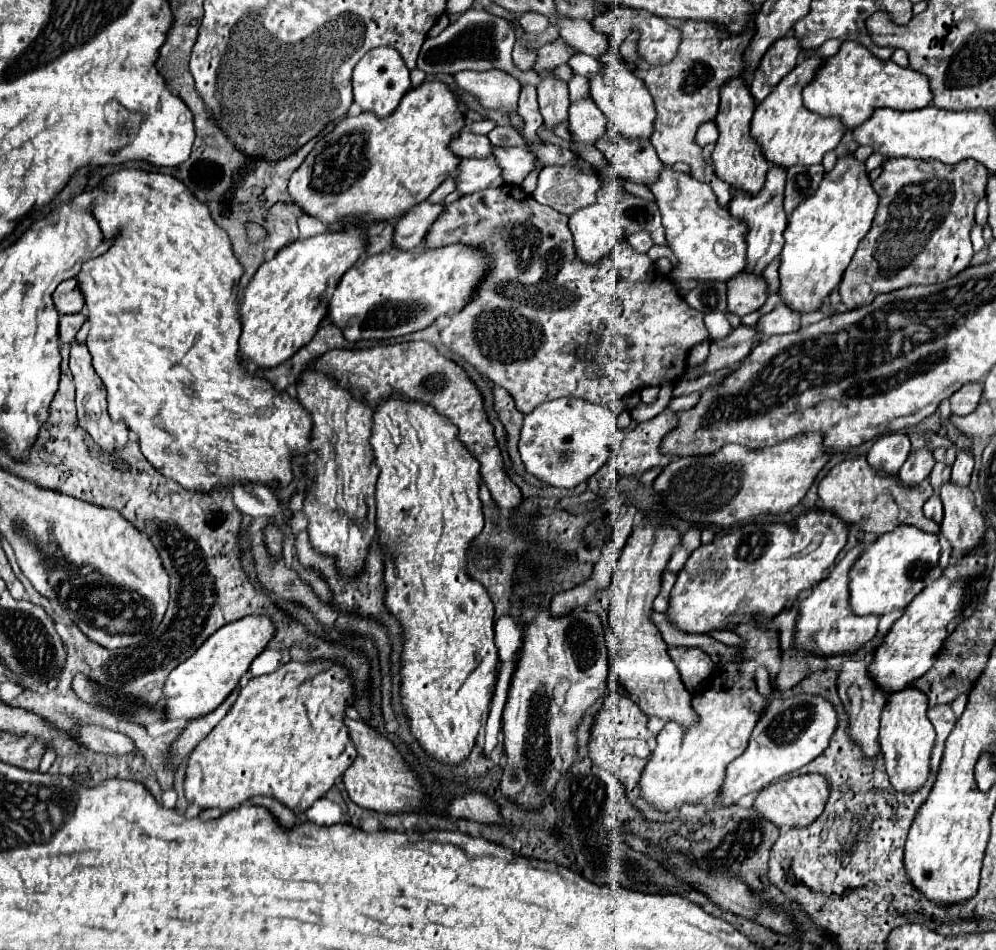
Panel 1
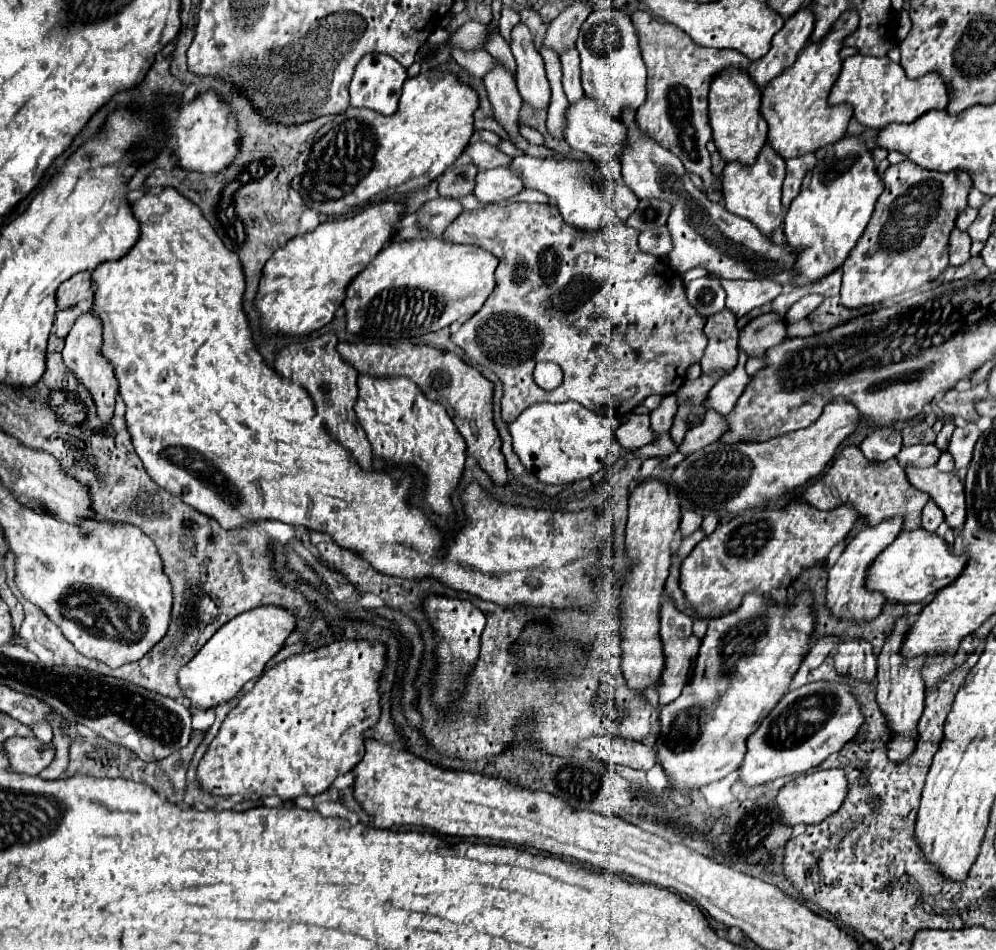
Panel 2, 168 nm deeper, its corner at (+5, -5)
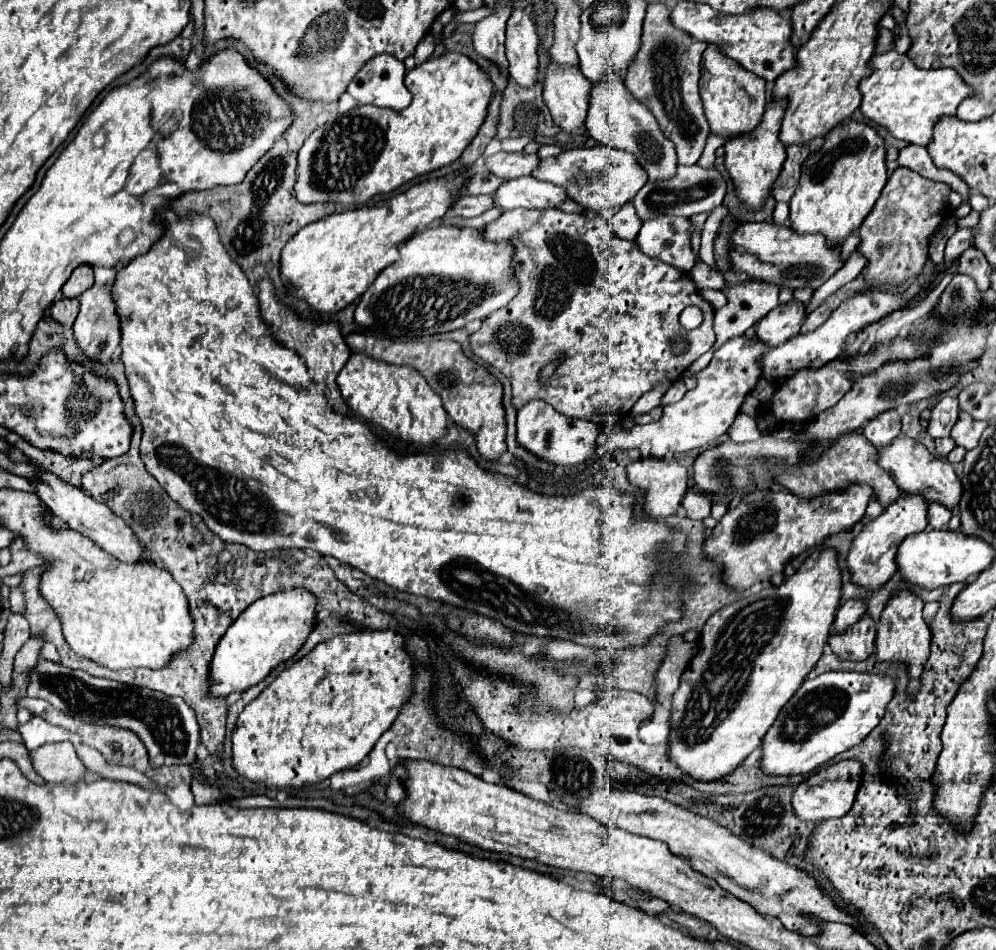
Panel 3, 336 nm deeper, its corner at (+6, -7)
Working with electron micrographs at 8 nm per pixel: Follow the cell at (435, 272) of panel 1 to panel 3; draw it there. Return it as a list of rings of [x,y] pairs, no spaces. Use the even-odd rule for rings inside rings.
[[[427,227],[399,245],[399,259],[385,267],[361,295],[355,309],[355,323],[373,335],[393,341],[413,341],[465,327],[473,319],[485,319],[505,307],[517,295],[517,281],[511,269],[511,243],[491,243],[477,229],[467,227]]]

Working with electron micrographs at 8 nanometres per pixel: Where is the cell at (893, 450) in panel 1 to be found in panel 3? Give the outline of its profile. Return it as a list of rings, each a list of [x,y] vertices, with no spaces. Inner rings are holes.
[[[895,411],[881,413],[879,417],[871,419],[863,429],[867,441],[871,441],[877,449],[891,445],[891,441],[895,441],[899,433],[901,433],[901,417]]]

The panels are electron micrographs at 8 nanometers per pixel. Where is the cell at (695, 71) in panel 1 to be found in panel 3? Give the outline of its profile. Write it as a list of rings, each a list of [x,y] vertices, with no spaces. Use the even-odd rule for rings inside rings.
[[[649,5],[643,21],[641,49],[625,75],[627,91],[655,115],[663,135],[673,141],[679,165],[695,165],[709,137],[709,125],[699,97],[699,69],[705,47],[705,43],[691,39],[671,25],[665,5]]]

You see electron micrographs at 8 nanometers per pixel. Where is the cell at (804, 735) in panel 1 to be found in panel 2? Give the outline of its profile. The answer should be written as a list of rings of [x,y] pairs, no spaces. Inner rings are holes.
[[[812,681],[800,689],[788,691],[772,713],[748,739],[748,753],[740,765],[740,781],[762,785],[778,777],[806,773],[818,767],[826,757],[840,751],[864,723],[858,699],[848,683]]]

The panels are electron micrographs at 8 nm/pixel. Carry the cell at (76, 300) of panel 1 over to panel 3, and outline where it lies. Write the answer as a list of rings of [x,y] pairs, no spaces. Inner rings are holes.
[[[81,265],[71,273],[69,281],[63,285],[61,291],[65,299],[73,299],[91,287],[93,287],[93,269],[89,265]]]

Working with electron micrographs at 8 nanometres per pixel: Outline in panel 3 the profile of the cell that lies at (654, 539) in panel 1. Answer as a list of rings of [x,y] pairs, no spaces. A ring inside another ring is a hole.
[[[657,457],[639,459],[627,467],[627,479],[633,487],[645,493],[643,513],[651,519],[665,519],[669,515],[675,515],[679,509],[679,503],[687,493],[687,469],[677,461],[665,463],[663,459],[657,459]]]

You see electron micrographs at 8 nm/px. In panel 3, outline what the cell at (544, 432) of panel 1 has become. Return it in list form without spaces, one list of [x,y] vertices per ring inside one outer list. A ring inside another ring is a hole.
[[[529,401],[517,411],[517,441],[523,449],[539,457],[541,461],[547,461],[551,465],[583,465],[595,455],[597,437],[601,433],[601,427],[587,419],[571,419],[559,411],[555,411],[545,401]]]

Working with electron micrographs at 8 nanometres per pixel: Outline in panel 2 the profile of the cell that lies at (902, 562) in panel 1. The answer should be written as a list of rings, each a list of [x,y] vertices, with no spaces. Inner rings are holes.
[[[922,527],[902,531],[896,541],[888,545],[882,555],[878,555],[876,563],[870,565],[868,587],[872,591],[880,591],[886,599],[894,599],[900,603],[918,603],[950,585],[964,571],[966,563],[968,555],[954,555],[940,535],[928,533]]]

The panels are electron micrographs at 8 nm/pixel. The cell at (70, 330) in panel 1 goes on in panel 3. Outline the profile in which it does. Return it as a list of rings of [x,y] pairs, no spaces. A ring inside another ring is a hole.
[[[57,299],[49,311],[59,325],[63,325],[65,329],[71,329],[79,313],[79,299]]]

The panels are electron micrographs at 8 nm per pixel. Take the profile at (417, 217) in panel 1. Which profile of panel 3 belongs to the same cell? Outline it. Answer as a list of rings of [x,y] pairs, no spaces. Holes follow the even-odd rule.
[[[459,195],[455,203],[449,209],[449,215],[459,215],[459,217],[477,217],[483,211],[491,209],[493,201],[489,195]]]

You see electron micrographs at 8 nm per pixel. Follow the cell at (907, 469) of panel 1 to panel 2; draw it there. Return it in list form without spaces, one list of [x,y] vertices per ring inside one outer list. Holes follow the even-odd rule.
[[[912,445],[912,447],[904,447],[896,459],[900,461],[902,467],[908,467],[908,465],[930,467],[930,465],[936,465],[940,455],[942,453],[936,445]]]

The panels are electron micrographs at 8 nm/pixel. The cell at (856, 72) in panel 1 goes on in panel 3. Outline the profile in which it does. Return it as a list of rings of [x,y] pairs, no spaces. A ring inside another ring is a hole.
[[[889,51],[883,55],[875,55],[869,61],[871,75],[859,81],[859,91],[863,95],[861,113],[885,127],[895,139],[927,145],[933,135],[933,125],[941,115],[955,115],[957,105],[971,95],[971,87],[953,71],[953,69],[917,69],[909,57],[899,55],[897,51]]]

